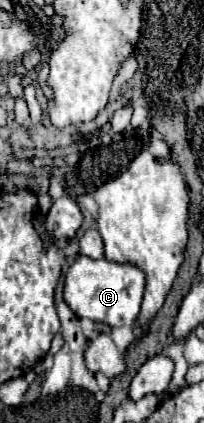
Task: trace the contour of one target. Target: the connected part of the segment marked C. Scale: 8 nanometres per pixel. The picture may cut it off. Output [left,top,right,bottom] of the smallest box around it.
[65,254,145,326]

